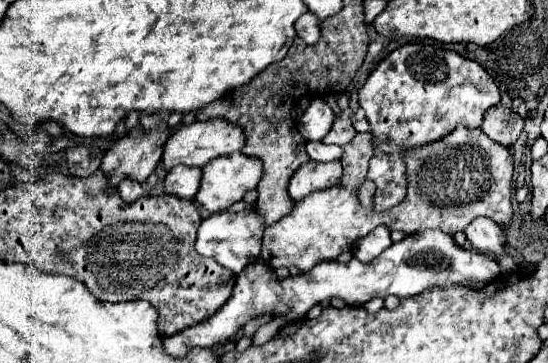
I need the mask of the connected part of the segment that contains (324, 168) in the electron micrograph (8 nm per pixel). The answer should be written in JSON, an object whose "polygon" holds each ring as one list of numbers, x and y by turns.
{"polygon":[[308,161,308,163,300,165,298,171,292,175,288,193,294,201,302,201,312,191,330,189,330,187,338,185,340,177,342,177,340,161,330,161,330,163]]}

